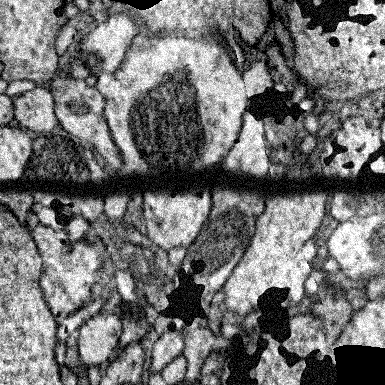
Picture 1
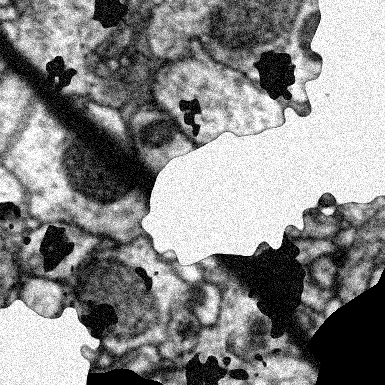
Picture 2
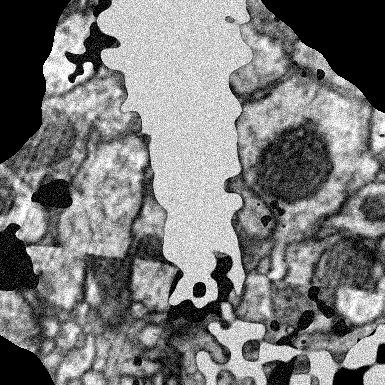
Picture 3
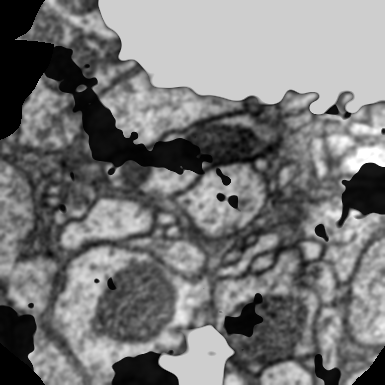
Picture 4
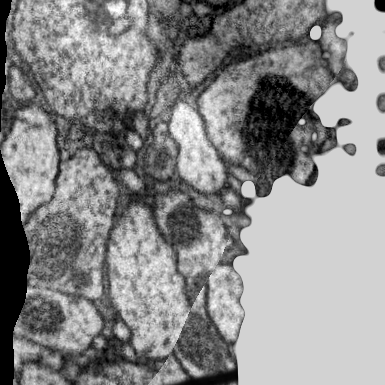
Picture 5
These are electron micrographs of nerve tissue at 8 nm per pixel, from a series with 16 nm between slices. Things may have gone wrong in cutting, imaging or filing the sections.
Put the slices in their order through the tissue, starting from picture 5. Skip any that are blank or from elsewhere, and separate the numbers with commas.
5, 1, 4, 3, 2

